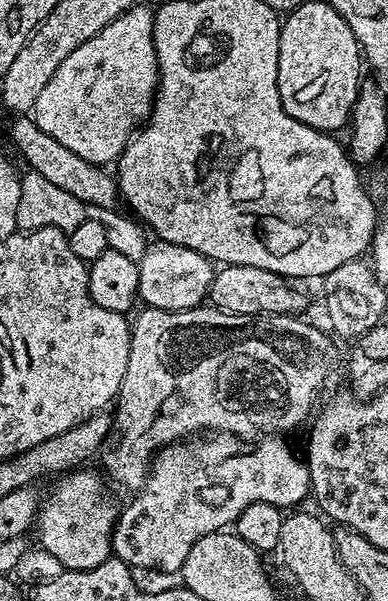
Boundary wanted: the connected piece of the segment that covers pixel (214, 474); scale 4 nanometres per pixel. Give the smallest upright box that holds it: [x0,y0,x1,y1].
[112,435,312,572]

